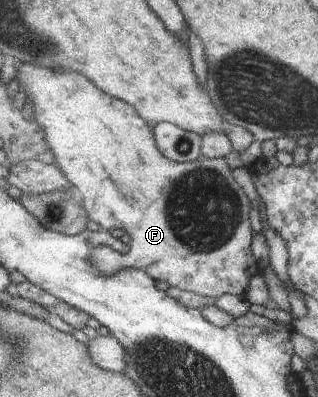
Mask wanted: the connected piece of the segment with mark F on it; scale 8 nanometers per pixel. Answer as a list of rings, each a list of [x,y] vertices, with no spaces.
[[[22,64],[20,76],[16,74],[16,78],[20,78],[18,86],[24,86],[28,98],[32,98],[34,108],[30,108],[30,110],[36,110],[36,112],[32,112],[33,118],[44,128],[46,142],[54,150],[58,168],[66,174],[66,178],[70,182],[73,182],[78,190],[81,190],[83,204],[89,214],[89,218],[106,231],[118,228],[130,236],[131,249],[128,254],[117,252],[109,246],[96,246],[93,248],[92,252],[90,252],[90,262],[92,262],[93,266],[96,266],[104,275],[110,275],[116,272],[116,270],[122,270],[122,268],[130,266],[140,268],[140,270],[146,271],[146,274],[150,274],[154,280],[163,280],[170,287],[176,287],[182,291],[195,292],[202,296],[219,298],[223,294],[244,295],[246,290],[248,290],[248,286],[250,286],[250,278],[254,278],[256,274],[261,274],[260,266],[258,266],[258,262],[256,262],[256,258],[252,254],[252,226],[250,226],[250,216],[248,214],[250,214],[250,210],[253,208],[253,203],[246,196],[246,192],[242,190],[242,186],[234,180],[232,170],[230,170],[230,166],[228,166],[228,162],[224,158],[207,159],[203,156],[201,159],[189,163],[177,163],[166,158],[162,154],[161,148],[157,145],[153,130],[150,130],[148,122],[138,114],[136,108],[132,104],[124,102],[124,100],[106,94],[105,91],[100,90],[98,86],[94,86],[82,74],[72,74],[72,72],[62,72],[62,70],[50,70],[50,68],[46,70],[46,68]]]

